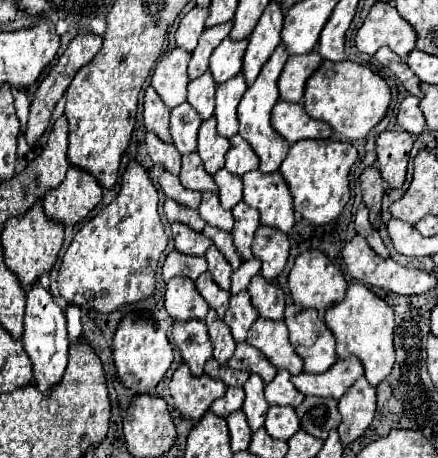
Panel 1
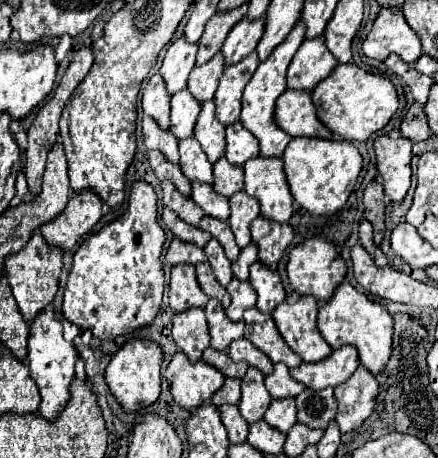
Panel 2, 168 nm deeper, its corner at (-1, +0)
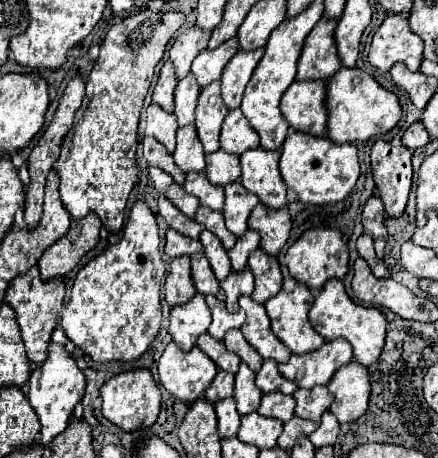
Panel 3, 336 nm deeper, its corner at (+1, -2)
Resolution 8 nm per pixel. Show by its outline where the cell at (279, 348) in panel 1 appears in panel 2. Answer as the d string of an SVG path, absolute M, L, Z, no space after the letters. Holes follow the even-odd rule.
M247 309L245 311L245 325L247 325L245 337L257 349L261 349L273 363L285 363L289 369L299 367L303 363L303 359L299 355L295 355L289 349L289 345L283 341L271 315L265 315L257 309Z

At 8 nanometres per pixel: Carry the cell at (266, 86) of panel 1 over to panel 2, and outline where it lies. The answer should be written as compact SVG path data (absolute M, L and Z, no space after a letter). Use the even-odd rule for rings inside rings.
M297 21L295 27L291 29L291 33L287 35L287 39L283 43L279 43L273 53L269 55L269 59L257 67L257 71L253 73L249 85L245 87L245 93L243 93L243 103L241 103L241 123L245 129L249 129L257 141L259 141L259 147L261 147L261 155L263 157L281 157L287 143L291 141L291 135L285 133L283 129L277 127L275 119L273 119L273 109L275 109L275 101L277 97L287 89L285 87L285 71L295 55L295 51L299 49L299 45L303 43L303 23Z

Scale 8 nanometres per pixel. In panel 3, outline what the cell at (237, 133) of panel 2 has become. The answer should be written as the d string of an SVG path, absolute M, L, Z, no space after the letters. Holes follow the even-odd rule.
M229 111L221 127L221 149L227 153L245 153L247 149L259 147L259 135L253 131L249 121L245 119L243 111Z

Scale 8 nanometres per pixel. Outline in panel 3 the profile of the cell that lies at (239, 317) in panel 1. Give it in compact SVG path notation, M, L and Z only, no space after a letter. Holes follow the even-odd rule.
M245 267L243 271L231 271L229 277L221 281L221 289L227 295L225 305L233 313L239 309L237 307L239 295L251 295L253 293L253 273L249 271L249 267Z

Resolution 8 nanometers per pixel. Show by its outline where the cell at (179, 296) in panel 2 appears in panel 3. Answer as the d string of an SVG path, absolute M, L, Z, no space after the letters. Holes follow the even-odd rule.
M177 257L171 259L171 269L165 281L165 299L171 307L187 303L193 295L197 293L197 289L193 287L193 279L191 279L191 267L189 267L189 257Z

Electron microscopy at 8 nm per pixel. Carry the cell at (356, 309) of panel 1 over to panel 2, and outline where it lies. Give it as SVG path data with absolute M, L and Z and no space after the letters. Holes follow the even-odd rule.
M343 281L335 295L319 309L319 317L317 317L317 325L321 335L327 339L327 343L333 349L339 349L343 345L353 345L359 351L359 361L361 365L371 371L373 375L377 375L379 371L385 369L389 357L391 357L391 337L393 337L393 317L389 315L389 311L371 301L365 293L357 291L351 283Z

